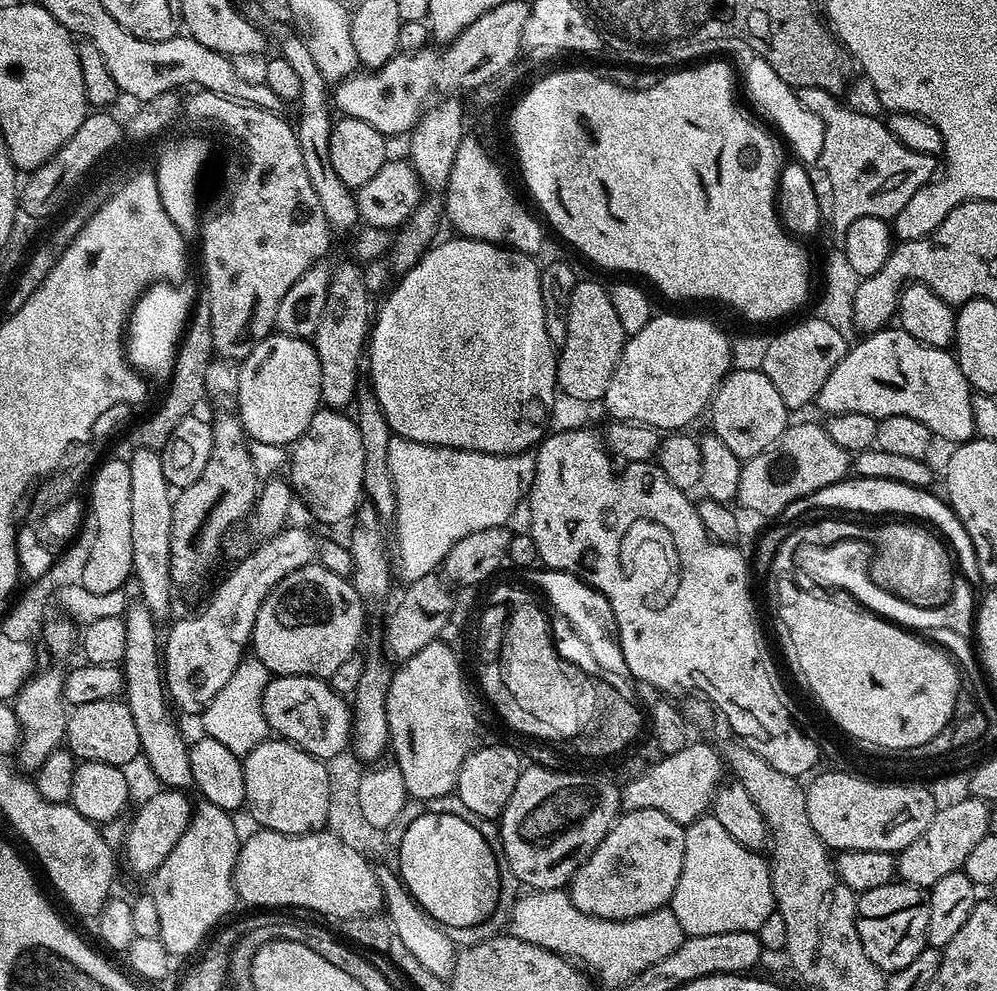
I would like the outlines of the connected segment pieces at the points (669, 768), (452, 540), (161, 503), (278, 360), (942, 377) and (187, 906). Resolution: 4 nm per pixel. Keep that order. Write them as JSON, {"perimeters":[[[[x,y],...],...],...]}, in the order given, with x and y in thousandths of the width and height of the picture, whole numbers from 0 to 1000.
{"perimeters":[[[[691,749],[686,756],[674,762],[663,762],[659,771],[654,771],[647,777],[643,783],[638,783],[630,792],[625,792],[622,809],[626,819],[635,819],[636,817],[660,817],[668,821],[668,825],[676,825],[683,834],[689,834],[698,830],[715,814],[715,807],[718,799],[721,798],[724,788],[728,783],[728,772],[724,766],[723,760],[718,759],[710,751],[697,751]]],[[[394,439],[391,446],[391,478],[395,482],[395,494],[399,503],[397,512],[397,553],[401,556],[399,581],[405,587],[412,587],[425,580],[436,578],[451,559],[451,555],[467,539],[479,535],[507,532],[510,524],[518,517],[518,512],[527,508],[534,495],[538,477],[537,459],[520,456],[517,460],[488,460],[486,456],[468,456],[462,452],[440,452],[430,448],[420,448],[402,440]]],[[[137,451],[136,457],[130,460],[130,547],[134,547],[134,567],[132,581],[134,589],[140,592],[139,604],[155,622],[157,627],[164,628],[169,617],[173,614],[173,596],[175,590],[171,579],[171,531],[173,530],[174,493],[166,486],[166,478],[162,478],[162,462],[155,452]]],[[[274,337],[266,343],[261,343],[255,353],[240,368],[241,380],[239,381],[239,398],[236,411],[239,413],[241,425],[245,427],[245,434],[258,448],[279,448],[293,450],[308,431],[312,422],[322,411],[321,382],[323,373],[319,367],[319,357],[308,343],[291,341]]],[[[892,329],[884,331],[881,335],[868,338],[862,345],[856,346],[852,350],[851,356],[845,361],[845,365],[841,365],[841,369],[837,369],[837,373],[832,377],[832,381],[828,381],[828,385],[824,390],[824,394],[818,399],[817,411],[822,411],[826,418],[830,420],[845,420],[849,418],[867,418],[875,420],[880,426],[890,425],[892,420],[908,420],[917,426],[921,426],[925,430],[929,430],[935,436],[936,441],[952,444],[952,449],[967,448],[971,444],[976,443],[980,439],[978,430],[977,414],[975,407],[977,403],[977,393],[971,388],[970,381],[965,377],[965,373],[961,369],[958,358],[948,351],[934,351],[928,347],[923,347],[917,341],[913,341],[913,337],[909,337],[909,333],[902,329]]],[[[202,806],[200,810],[196,812],[193,828],[187,842],[183,842],[183,846],[179,846],[179,854],[175,854],[175,858],[171,858],[166,870],[162,870],[162,874],[158,874],[158,878],[150,888],[152,891],[150,902],[158,914],[159,948],[173,967],[189,965],[193,960],[196,962],[210,948],[211,941],[218,935],[216,932],[236,912],[239,912],[235,885],[243,844],[237,841],[237,831],[233,828],[234,820],[215,813],[207,806]]]]}

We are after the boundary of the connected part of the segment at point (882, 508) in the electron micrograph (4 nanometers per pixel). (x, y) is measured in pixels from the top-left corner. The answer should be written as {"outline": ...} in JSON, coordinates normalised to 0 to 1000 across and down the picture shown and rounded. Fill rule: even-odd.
{"outline":[[[850,482],[847,484],[847,492],[839,492],[839,496],[835,496],[835,501],[826,501],[826,505],[839,505],[839,509],[843,509],[843,505],[847,505],[847,509],[851,509],[851,519],[868,517],[871,520],[868,522],[871,523],[886,522],[883,520],[888,517],[888,522],[891,523],[915,523],[911,521],[920,521],[923,525],[932,525],[951,544],[952,550],[950,552],[953,554],[962,576],[967,581],[971,580],[977,587],[982,586],[983,576],[977,559],[977,551],[973,547],[973,539],[969,539],[965,527],[955,518],[950,508],[942,499],[940,501],[935,497],[935,494],[915,492],[911,488],[897,486],[896,484]]]}

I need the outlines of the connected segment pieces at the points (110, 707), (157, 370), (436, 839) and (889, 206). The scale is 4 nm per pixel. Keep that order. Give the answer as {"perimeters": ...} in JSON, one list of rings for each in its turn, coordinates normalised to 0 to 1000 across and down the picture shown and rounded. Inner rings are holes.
{"perimeters":[[[[123,705],[86,708],[86,712],[72,714],[68,725],[66,744],[67,758],[83,769],[106,769],[128,773],[135,763],[141,762],[138,733],[134,733],[134,720],[130,720]]],[[[153,287],[136,303],[126,332],[126,358],[129,366],[145,382],[168,386],[173,380],[181,342],[195,311],[187,288]]],[[[455,821],[418,822],[409,831],[405,845],[401,848],[401,876],[399,883],[404,888],[410,903],[420,913],[422,919],[438,933],[446,937],[461,935],[475,937],[498,919],[502,907],[502,886],[497,864],[493,861],[487,846],[471,829],[456,824]]],[[[803,89],[800,94],[804,107],[812,111],[813,115],[819,116],[827,128],[827,143],[820,165],[822,170],[826,169],[826,174],[830,177],[830,190],[835,193],[835,226],[840,230],[840,235],[847,235],[853,224],[861,224],[861,220],[898,220],[909,208],[909,204],[913,204],[913,200],[921,196],[921,192],[935,185],[941,174],[940,158],[909,151],[909,147],[905,147],[905,143],[901,143],[901,139],[893,135],[886,120],[859,114],[828,91]]]]}

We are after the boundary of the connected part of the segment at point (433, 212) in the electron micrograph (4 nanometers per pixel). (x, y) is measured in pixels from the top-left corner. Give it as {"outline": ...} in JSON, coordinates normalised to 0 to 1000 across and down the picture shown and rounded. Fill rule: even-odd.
{"outline":[[[445,99],[440,103],[434,104],[432,108],[426,112],[421,121],[417,124],[416,129],[411,134],[413,142],[409,145],[408,160],[411,162],[413,170],[417,174],[422,187],[426,191],[429,190],[433,195],[426,197],[422,201],[421,207],[415,212],[415,216],[406,226],[402,226],[399,233],[396,235],[395,241],[391,246],[391,259],[393,258],[393,270],[397,276],[404,276],[412,272],[430,250],[434,249],[435,243],[438,241],[437,233],[441,230],[441,222],[443,226],[443,219],[445,218],[445,200],[442,195],[449,189],[449,181],[451,180],[451,172],[455,168],[455,155],[459,155],[459,147],[467,140],[467,133],[465,133],[465,111],[466,106],[460,105],[460,100]]]}

